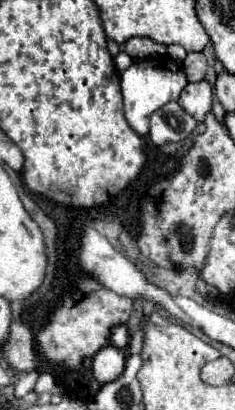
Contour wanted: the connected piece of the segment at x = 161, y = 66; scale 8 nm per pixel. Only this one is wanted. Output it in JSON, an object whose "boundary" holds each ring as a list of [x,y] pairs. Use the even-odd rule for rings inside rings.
{"boundary":[[[154,57],[148,61],[134,61],[126,71],[120,73],[120,87],[122,87],[122,97],[124,97],[124,115],[128,125],[138,133],[146,135],[148,133],[148,121],[150,115],[166,105],[168,101],[178,101],[182,89],[188,85],[186,73],[182,63],[176,63],[172,59],[164,57]]]}

